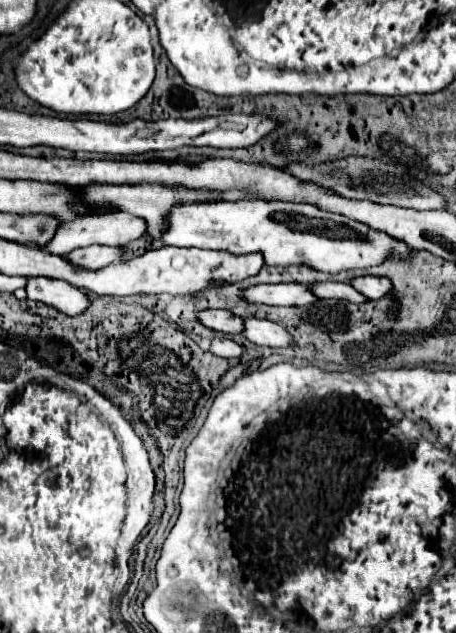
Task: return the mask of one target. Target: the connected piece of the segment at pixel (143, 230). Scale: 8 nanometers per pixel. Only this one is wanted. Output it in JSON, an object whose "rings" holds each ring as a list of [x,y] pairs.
{"rings":[[[121,212],[121,214],[113,214],[113,216],[85,216],[85,218],[77,218],[77,220],[71,220],[71,222],[65,222],[53,236],[53,240],[43,246],[43,250],[47,252],[53,252],[53,254],[69,254],[71,250],[75,248],[81,248],[81,246],[91,246],[91,244],[107,244],[107,246],[123,246],[127,242],[133,242],[141,236],[147,234],[147,222],[133,216],[133,214],[127,214],[127,212]]]}

